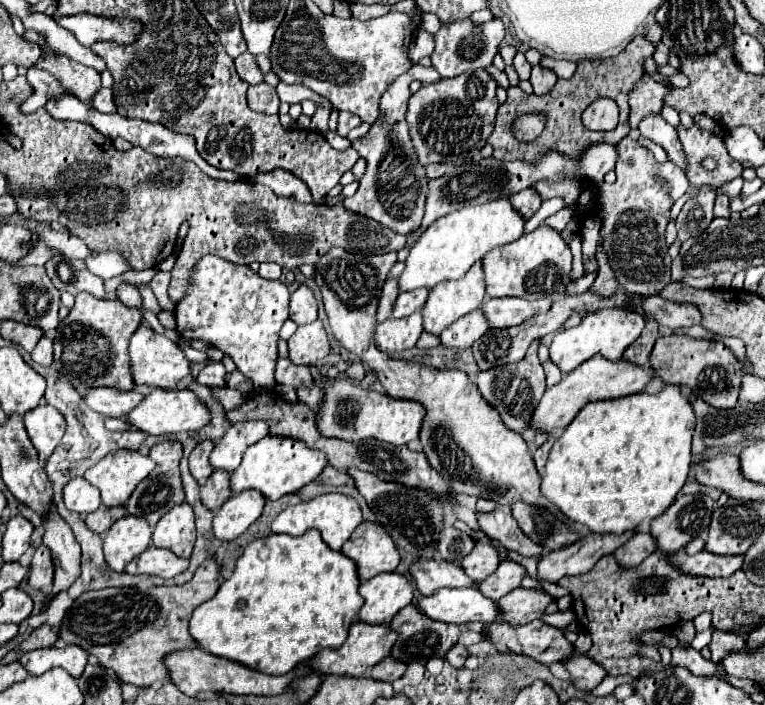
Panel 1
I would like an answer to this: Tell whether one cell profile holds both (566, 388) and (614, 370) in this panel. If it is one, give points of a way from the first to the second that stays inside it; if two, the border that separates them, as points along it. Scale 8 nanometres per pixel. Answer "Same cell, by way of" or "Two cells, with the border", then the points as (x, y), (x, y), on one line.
Same cell, by way of (590, 379)

